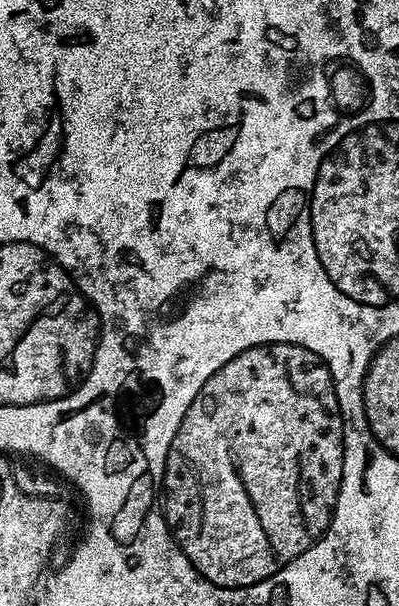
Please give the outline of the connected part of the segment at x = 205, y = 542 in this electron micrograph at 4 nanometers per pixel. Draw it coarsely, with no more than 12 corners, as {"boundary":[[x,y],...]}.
{"boundary":[[231,468],[207,484],[196,569],[248,588],[279,567],[259,510]]}

